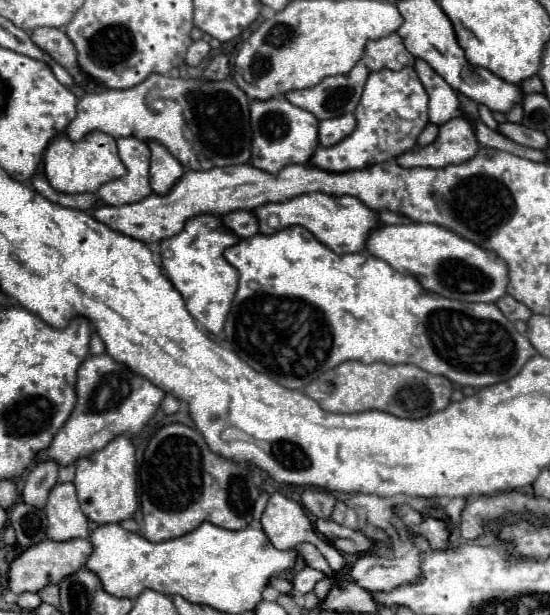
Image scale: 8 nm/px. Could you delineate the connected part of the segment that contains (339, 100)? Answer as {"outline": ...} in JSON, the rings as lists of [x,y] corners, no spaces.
{"outline":[[[356,63],[356,67],[346,75],[328,77],[316,87],[304,91],[290,91],[284,97],[290,103],[296,103],[296,107],[312,111],[312,115],[316,115],[318,121],[340,117],[356,109],[368,73],[370,71],[364,63]]]}

